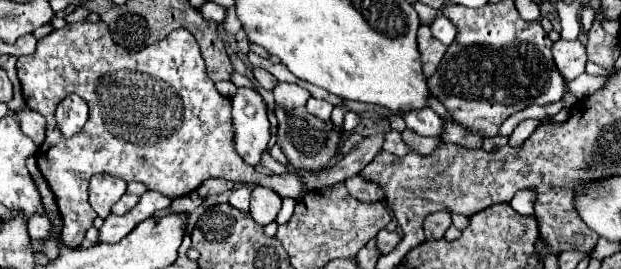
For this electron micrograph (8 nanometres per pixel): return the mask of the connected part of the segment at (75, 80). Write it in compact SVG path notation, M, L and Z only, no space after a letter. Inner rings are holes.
M76 22L76 24L66 24L64 28L60 30L54 30L50 32L48 36L44 36L42 40L38 40L38 48L34 54L30 56L20 56L18 58L18 78L22 82L22 94L24 94L24 100L26 100L26 106L40 112L44 118L46 118L46 140L44 144L38 148L36 152L36 160L38 160L38 166L40 166L40 172L44 174L46 182L50 184L50 190L54 192L54 198L56 198L56 204L60 208L60 216L62 216L62 240L66 246L70 248L76 248L80 246L80 242L84 240L84 234L86 230L93 226L94 220L97 214L88 202L88 186L90 178L96 174L96 172L104 172L104 174L116 174L118 178L126 178L126 182L142 182L148 186L148 190L156 190L156 192L162 192L164 196L170 196L170 200L176 200L180 196L186 196L190 192L194 192L204 180L208 178L226 178L226 180L232 180L236 184L252 184L254 178L256 178L256 170L252 166L248 166L236 152L234 152L234 144L232 144L232 124L230 124L230 98L224 98L216 88L214 88L214 82L208 78L206 74L206 66L204 66L204 60L200 56L200 48L198 48L198 42L194 40L194 36L190 32L186 32L184 28L178 28L174 32L170 32L166 38L162 38L160 42L152 44L152 46L146 46L142 50L128 50L120 44L116 44L110 36L110 28L102 22ZM70 92L78 94L80 98L84 98L90 106L90 118L88 118L88 124L84 126L84 130L76 136L76 138L64 138L56 126L56 120L54 120L54 110L58 106L58 102L62 98L66 98Z

